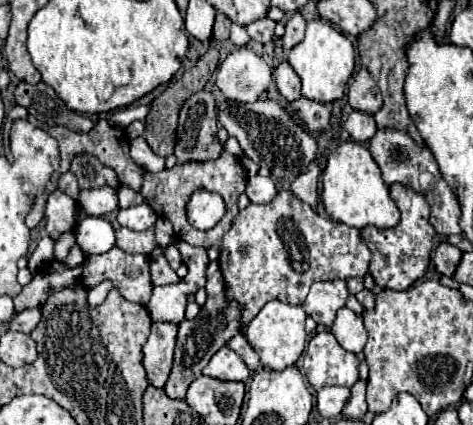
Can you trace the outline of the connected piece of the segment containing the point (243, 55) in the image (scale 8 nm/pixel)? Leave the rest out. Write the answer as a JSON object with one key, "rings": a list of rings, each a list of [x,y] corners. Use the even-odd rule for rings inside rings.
{"rings":[[[238,47],[218,65],[216,87],[226,99],[254,103],[270,87],[270,65],[248,47]]]}

